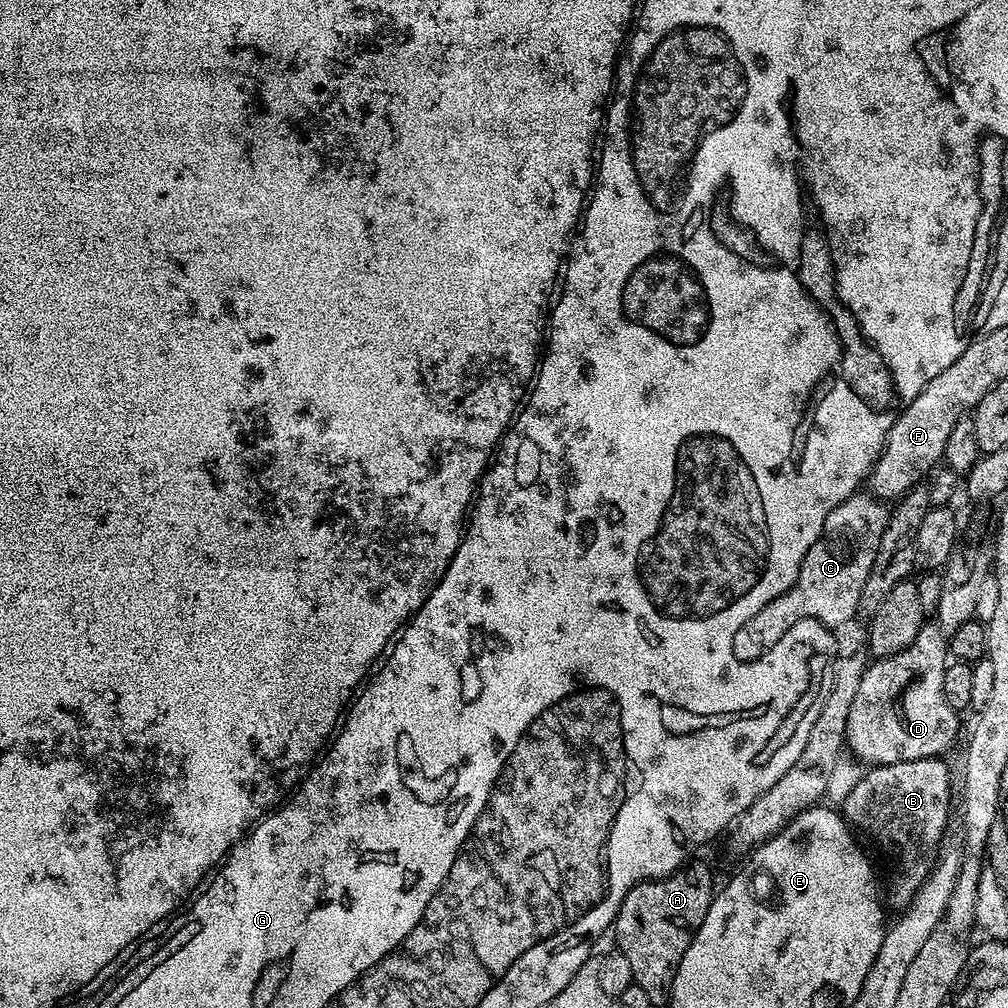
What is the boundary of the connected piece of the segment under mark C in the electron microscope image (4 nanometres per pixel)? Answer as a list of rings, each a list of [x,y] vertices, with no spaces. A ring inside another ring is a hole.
[[[871,494],[854,495],[834,510],[830,510],[822,526],[822,534],[814,542],[814,546],[810,546],[810,550],[804,554],[800,573],[791,581],[792,588],[786,589],[785,592],[783,589],[771,597],[762,606],[762,610],[758,610],[758,614],[754,614],[754,618],[748,621],[747,631],[756,632],[761,645],[767,646],[778,642],[778,638],[782,638],[782,634],[786,634],[786,630],[790,630],[790,626],[794,626],[794,622],[799,620],[817,620],[827,628],[835,630],[842,626],[842,622],[853,619],[860,606],[862,586],[866,586],[866,578],[870,578],[874,554],[878,550],[878,542],[882,542],[882,530],[886,530],[889,513],[889,509]]]

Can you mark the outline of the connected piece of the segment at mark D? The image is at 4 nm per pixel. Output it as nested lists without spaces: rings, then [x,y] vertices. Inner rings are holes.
[[[925,622],[918,630],[918,638],[914,638],[906,650],[893,656],[873,659],[858,682],[858,690],[850,706],[850,718],[846,722],[844,735],[847,751],[852,751],[851,755],[857,761],[868,766],[931,756],[940,758],[945,755],[943,752],[950,751],[960,732],[961,717],[950,706],[950,702],[946,702],[946,694],[942,694],[942,674],[949,663],[946,633],[935,622]]]

